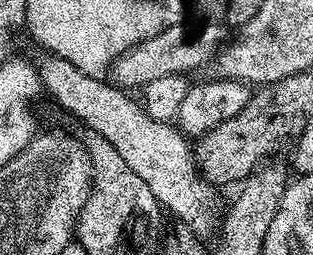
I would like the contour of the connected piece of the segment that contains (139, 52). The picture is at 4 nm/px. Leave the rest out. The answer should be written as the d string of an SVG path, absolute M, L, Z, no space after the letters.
M207 21L200 24L201 27L197 29L189 29L183 23L176 23L169 27L165 27L158 34L144 39L139 45L126 51L112 64L111 72L113 71L112 80L123 89L133 89L129 87L136 87L141 89L149 82L161 77L167 77L171 74L188 74L189 71L203 66L205 63L209 64L216 58L218 51L228 42L229 31L228 26L221 21Z

